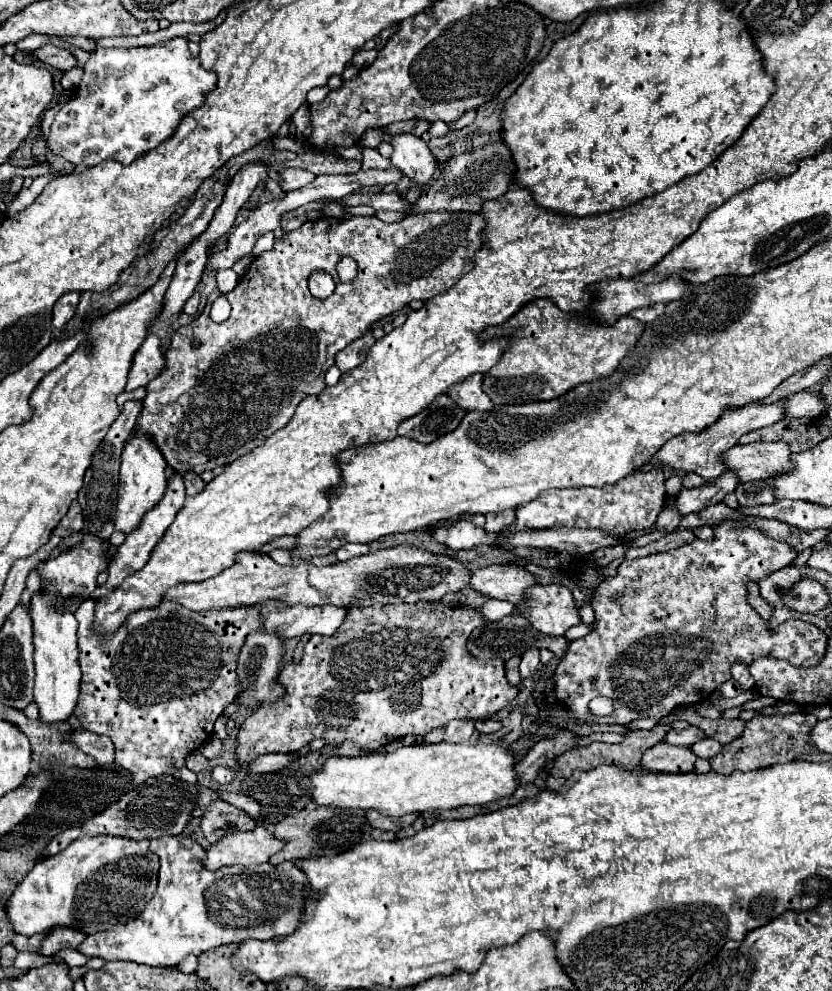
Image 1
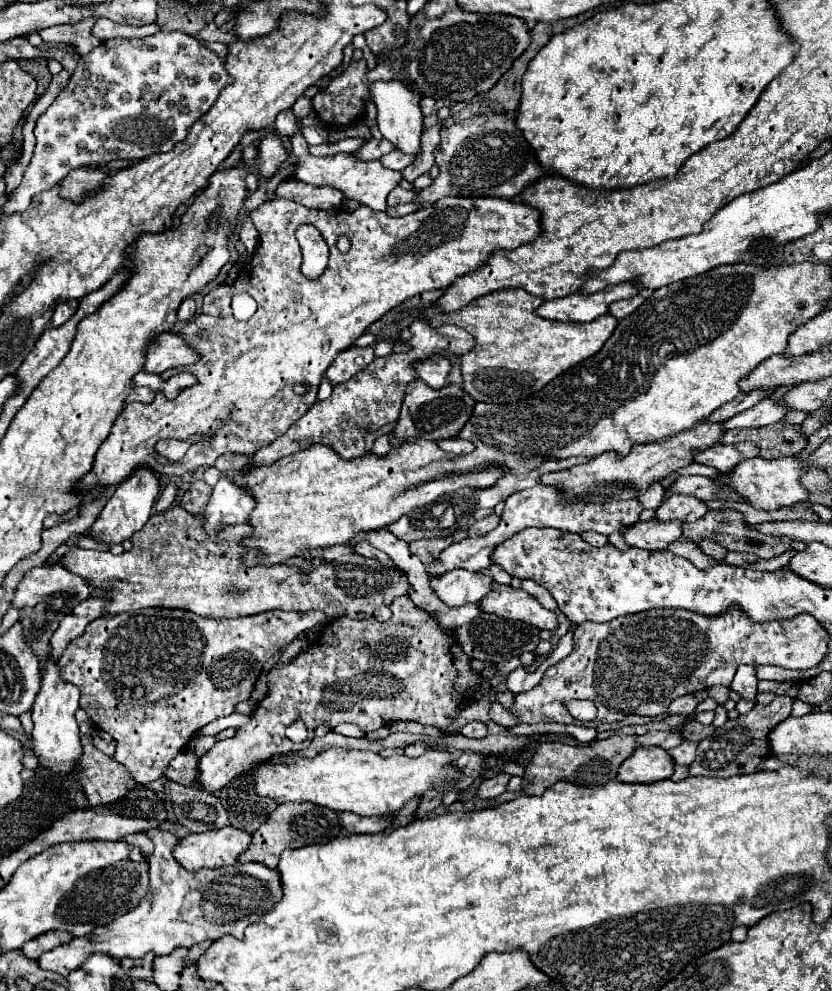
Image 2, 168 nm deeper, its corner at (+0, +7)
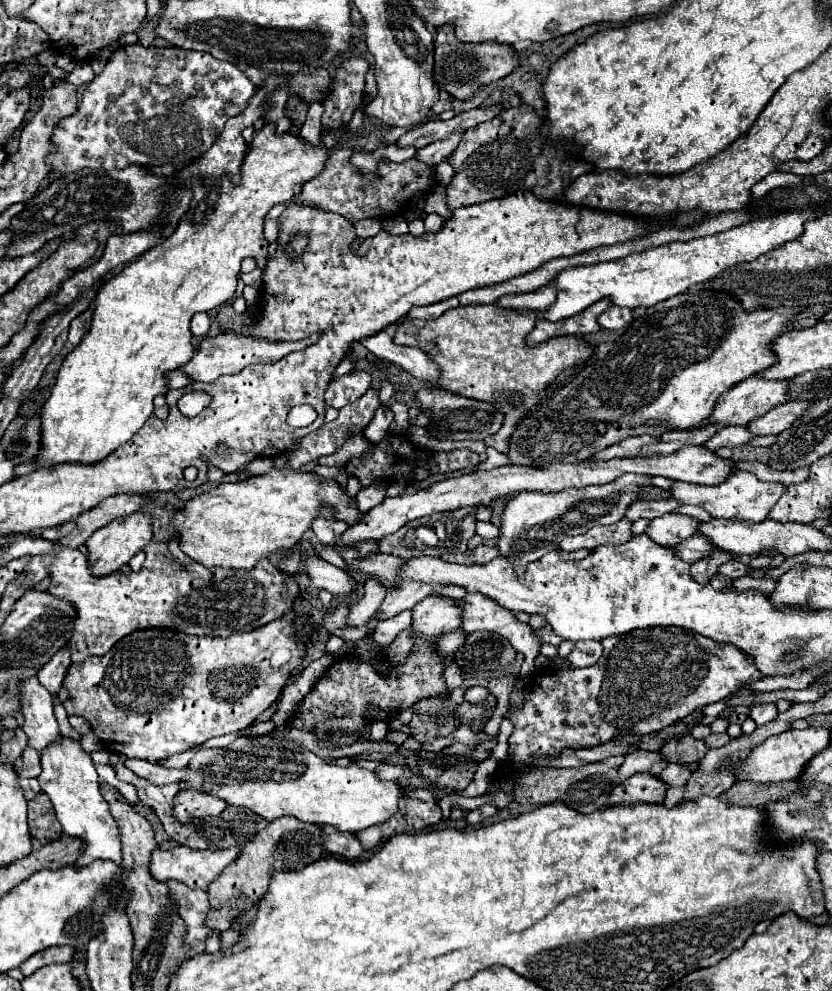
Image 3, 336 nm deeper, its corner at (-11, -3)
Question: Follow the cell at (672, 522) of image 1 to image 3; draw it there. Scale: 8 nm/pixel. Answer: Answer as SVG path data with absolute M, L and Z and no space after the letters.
M693 535L689 539L685 539L681 545L675 547L675 553L677 557L681 557L683 561L687 563L695 563L699 559L705 559L705 557L711 557L715 553L715 545L711 545L711 541L707 541L705 537L701 535Z

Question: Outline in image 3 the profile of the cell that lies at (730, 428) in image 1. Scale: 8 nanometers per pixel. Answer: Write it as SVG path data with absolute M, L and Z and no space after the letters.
M625 473L609 485L589 485L581 489L567 489L555 495L543 493L519 493L515 495L501 513L499 525L499 555L511 561L517 575L525 573L525 565L541 559L545 553L559 549L559 543L567 535L581 535L597 525L617 523L627 507L637 499L639 491L649 485L647 475Z

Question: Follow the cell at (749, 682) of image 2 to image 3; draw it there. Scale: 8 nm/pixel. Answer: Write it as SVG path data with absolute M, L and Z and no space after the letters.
M769 703L769 705L753 705L749 717L751 717L757 725L765 725L765 723L773 721L773 717L777 717L777 707L775 707L773 703Z

